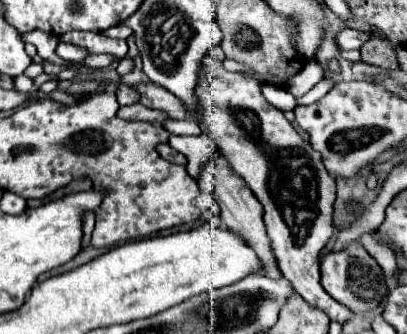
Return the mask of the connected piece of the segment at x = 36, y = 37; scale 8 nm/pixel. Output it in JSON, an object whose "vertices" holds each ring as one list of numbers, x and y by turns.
{"vertices":[[32,30,32,32,24,32,24,34,20,34,20,38,22,38,24,42,34,44,34,46,36,46,36,50,38,50,38,54,40,54,44,60,50,60,50,62,60,64,60,66,66,66,66,68,76,68,78,73,90,74,96,71,96,69,82,66,79,67,75,63,66,62,66,60,58,58,58,56,56,56,56,52,54,52,54,48,56,48,56,44,58,44,58,38,56,38,56,36,52,36,52,34]]}

